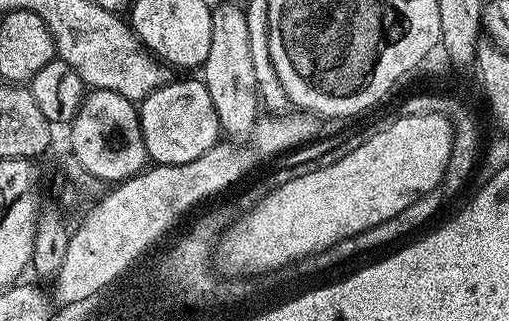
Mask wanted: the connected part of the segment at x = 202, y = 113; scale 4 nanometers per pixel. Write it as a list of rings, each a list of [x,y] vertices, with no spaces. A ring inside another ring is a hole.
[[[198,78],[177,80],[158,88],[140,104],[146,155],[155,165],[192,162],[192,158],[200,158],[220,139],[216,106],[212,106],[205,84]]]

